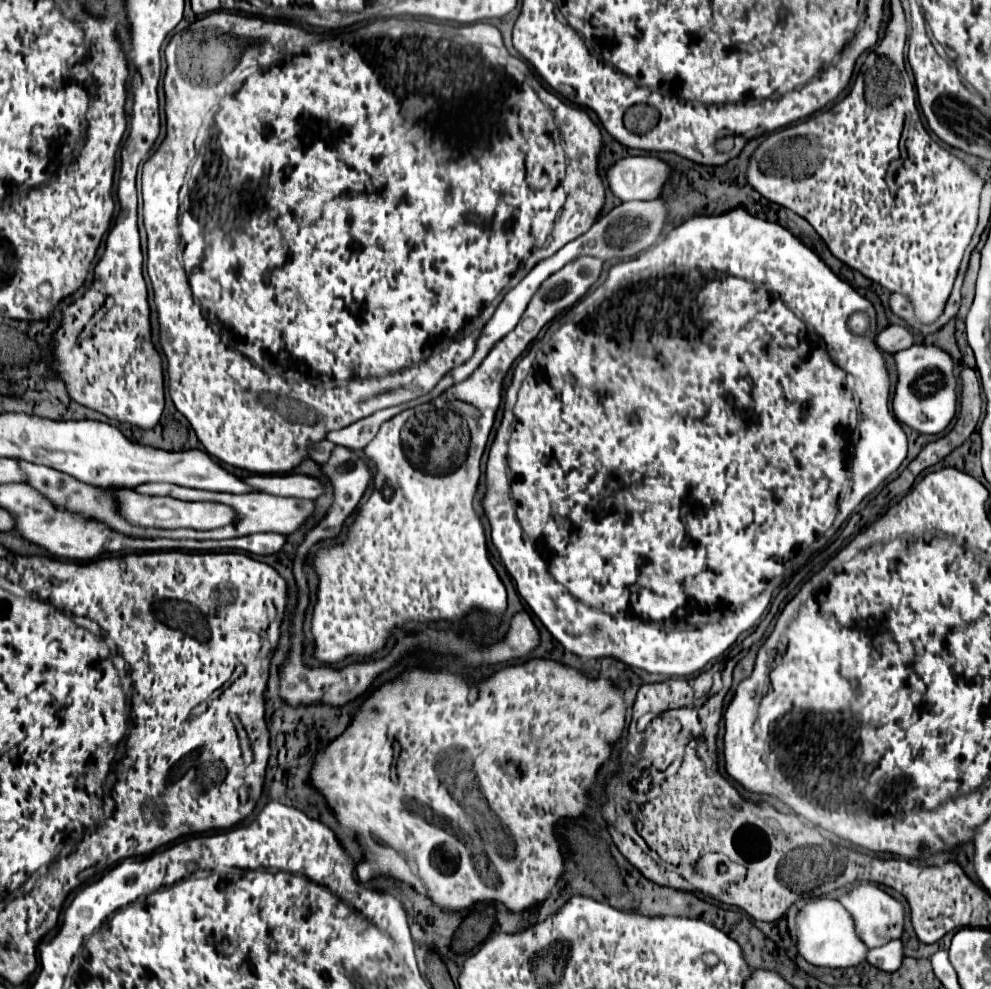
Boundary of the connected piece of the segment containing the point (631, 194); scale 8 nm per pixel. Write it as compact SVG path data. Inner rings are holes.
M627 156L607 168L607 184L621 202L655 200L669 178L669 166L653 156Z

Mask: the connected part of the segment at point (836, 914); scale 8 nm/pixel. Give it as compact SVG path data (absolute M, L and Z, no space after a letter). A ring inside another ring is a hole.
M821 896L803 904L795 916L795 928L797 928L797 952L815 966L849 968L865 960L867 946L857 938L853 920L847 914L847 910L833 898Z

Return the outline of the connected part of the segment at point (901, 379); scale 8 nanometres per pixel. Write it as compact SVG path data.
M911 346L907 350L897 352L893 358L897 368L893 412L897 420L921 434L943 432L955 416L957 408L957 380L953 374L951 356L937 346Z

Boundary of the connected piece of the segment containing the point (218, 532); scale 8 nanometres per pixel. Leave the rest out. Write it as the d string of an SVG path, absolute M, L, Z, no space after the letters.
M203 490L203 500L211 500L211 502L221 502L221 504L227 504L235 510L235 522L223 526L223 528L217 528L213 530L207 530L207 532L201 532L201 530L191 530L191 534L187 534L187 538L170 538L170 539L194 539L194 540L223 540L230 538L239 538L241 536L247 536L259 532L279 532L279 534L291 534L295 532L313 512L313 500L299 500L299 498L281 498L281 496L271 496L271 494L263 494L263 492L247 492L247 494L221 494L221 492L207 492Z

